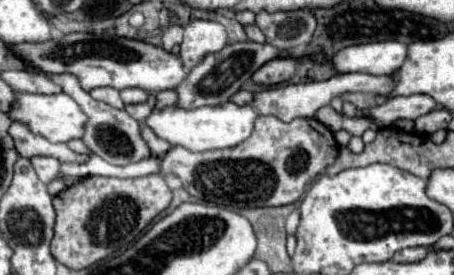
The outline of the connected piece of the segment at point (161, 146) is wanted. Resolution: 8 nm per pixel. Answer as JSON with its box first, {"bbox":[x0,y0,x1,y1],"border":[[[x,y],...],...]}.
{"bbox":[142,126,172,154],"border":[[[142,126],[142,134],[144,134],[144,140],[148,142],[148,146],[150,146],[150,150],[152,150],[154,154],[166,154],[166,152],[172,150],[172,146],[170,146],[166,140],[156,138],[156,136],[152,134],[152,130],[148,130],[148,126]]]}

